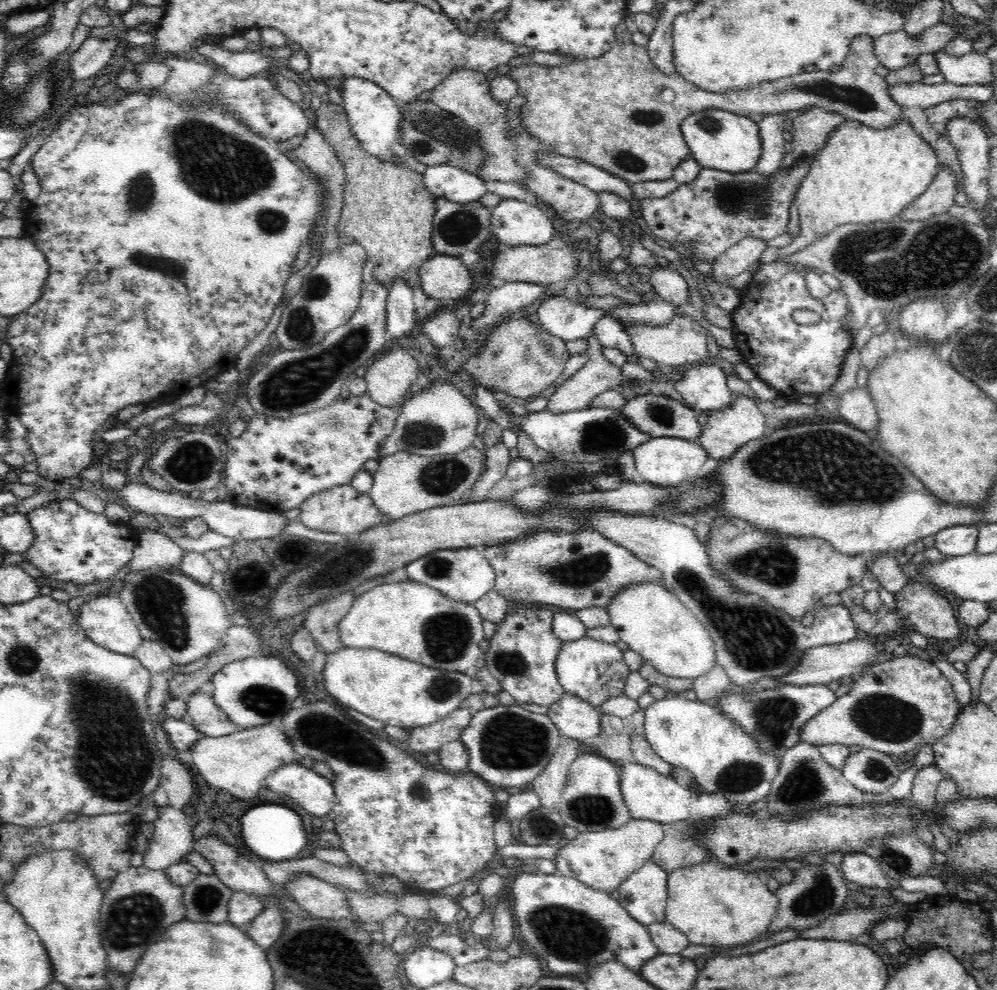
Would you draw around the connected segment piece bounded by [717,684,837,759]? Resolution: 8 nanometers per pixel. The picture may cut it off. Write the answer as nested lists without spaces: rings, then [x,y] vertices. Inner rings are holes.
[[[826,684],[820,685],[778,685],[770,690],[750,691],[746,693],[726,693],[718,698],[717,708],[725,716],[745,730],[758,745],[762,752],[782,758],[788,748],[792,748],[802,741],[802,726],[812,720],[818,712],[830,706],[837,699],[834,691]]]

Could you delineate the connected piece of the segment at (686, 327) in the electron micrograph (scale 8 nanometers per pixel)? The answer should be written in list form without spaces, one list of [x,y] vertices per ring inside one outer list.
[[[677,315],[664,326],[650,326],[649,324],[637,324],[631,322],[625,326],[630,341],[632,341],[636,354],[644,358],[650,358],[658,365],[679,367],[681,365],[692,366],[696,363],[704,363],[710,359],[708,338],[706,329],[702,327],[694,317]]]

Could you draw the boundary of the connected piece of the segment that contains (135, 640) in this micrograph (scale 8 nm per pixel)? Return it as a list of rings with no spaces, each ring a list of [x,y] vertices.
[[[101,595],[95,599],[86,601],[80,605],[80,613],[77,622],[80,628],[84,630],[86,636],[102,648],[132,657],[136,650],[139,650],[142,644],[142,635],[136,623],[133,621],[131,614],[126,610],[120,597],[114,595]]]

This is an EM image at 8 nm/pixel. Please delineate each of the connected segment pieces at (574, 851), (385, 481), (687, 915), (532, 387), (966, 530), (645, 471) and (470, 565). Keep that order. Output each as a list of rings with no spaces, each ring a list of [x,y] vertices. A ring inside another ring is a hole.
[[[632,819],[628,824],[596,832],[581,832],[570,844],[558,848],[553,862],[559,875],[576,878],[593,890],[611,893],[641,866],[653,858],[656,846],[665,835],[665,825],[652,820]]]
[[[473,447],[459,454],[427,458],[408,452],[386,456],[379,460],[379,467],[373,475],[373,486],[369,495],[374,506],[384,514],[388,523],[424,510],[460,505],[464,494],[472,489],[474,482],[485,469],[484,460],[486,460],[484,450]]]
[[[707,861],[678,868],[668,876],[665,922],[684,933],[690,944],[732,947],[748,944],[760,932],[766,932],[778,908],[778,897],[752,872]]]
[[[528,317],[504,320],[481,338],[484,340],[481,353],[470,356],[464,371],[477,381],[477,386],[484,386],[492,394],[492,389],[498,389],[519,399],[536,398],[564,373],[571,355],[565,347],[566,342],[542,326],[532,324]]]
[[[956,525],[940,529],[935,535],[935,547],[948,557],[975,551],[979,529],[973,525]]]
[[[651,438],[632,452],[635,459],[636,479],[666,489],[676,489],[686,481],[699,479],[700,468],[708,460],[708,453],[698,440],[690,441],[684,438]]]
[[[474,546],[432,551],[430,554],[422,556],[422,558],[409,562],[405,568],[409,580],[435,588],[444,596],[466,604],[475,604],[486,592],[494,589],[496,578],[494,568],[484,557],[482,549]]]

